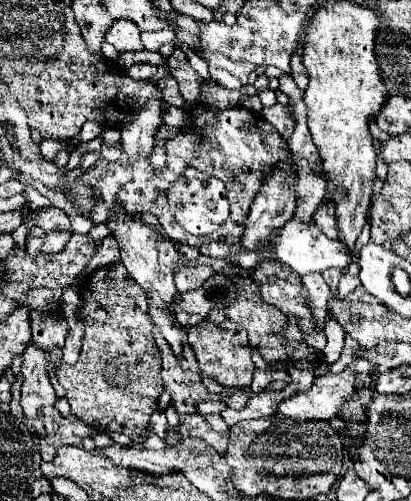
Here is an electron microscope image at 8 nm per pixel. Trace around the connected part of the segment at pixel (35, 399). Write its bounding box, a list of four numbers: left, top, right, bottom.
[20,341,56,433]

